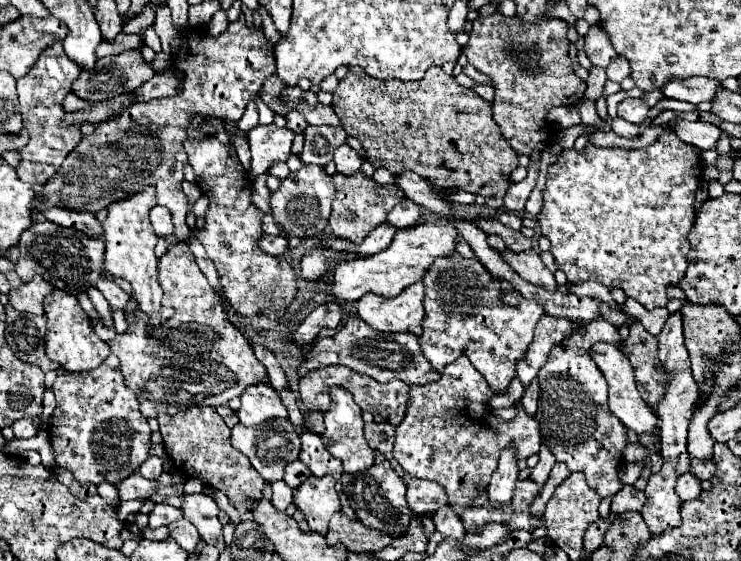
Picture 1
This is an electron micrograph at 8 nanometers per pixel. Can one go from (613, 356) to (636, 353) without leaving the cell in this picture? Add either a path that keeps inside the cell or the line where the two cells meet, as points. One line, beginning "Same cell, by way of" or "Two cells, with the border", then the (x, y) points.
Two cells, with the border (621, 348), (621, 351), (631, 362), (636, 386), (641, 397), (643, 397), (644, 402), (655, 408)

